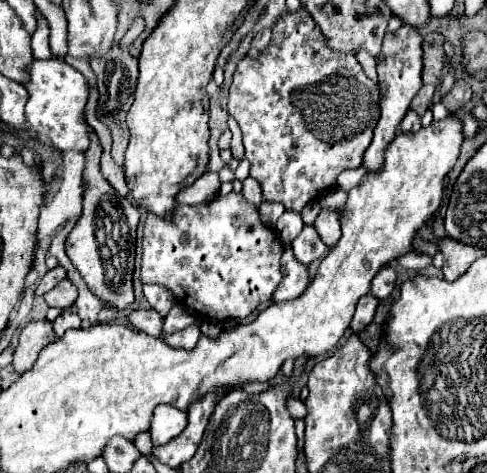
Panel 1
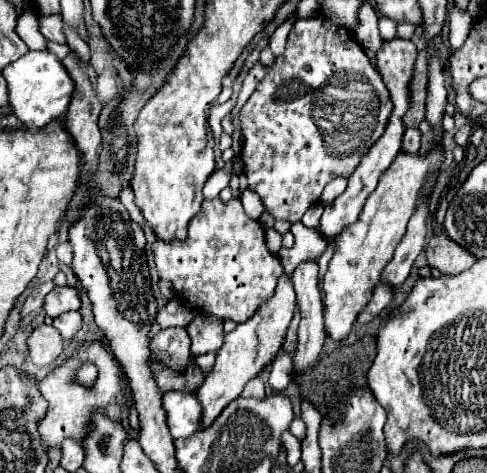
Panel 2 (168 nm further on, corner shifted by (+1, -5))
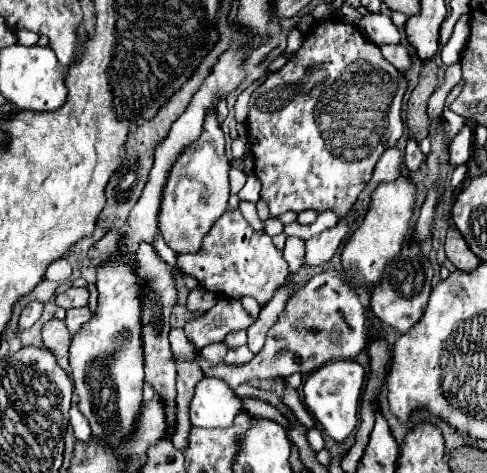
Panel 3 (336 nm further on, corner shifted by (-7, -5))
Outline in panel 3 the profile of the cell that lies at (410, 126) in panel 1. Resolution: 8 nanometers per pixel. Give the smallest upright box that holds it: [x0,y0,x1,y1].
[404,139,424,171]

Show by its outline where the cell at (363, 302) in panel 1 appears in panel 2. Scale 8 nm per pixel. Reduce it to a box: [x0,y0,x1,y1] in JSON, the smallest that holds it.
[358,283,394,323]

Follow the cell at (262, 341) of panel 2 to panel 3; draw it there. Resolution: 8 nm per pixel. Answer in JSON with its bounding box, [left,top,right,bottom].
[224,347,252,365]

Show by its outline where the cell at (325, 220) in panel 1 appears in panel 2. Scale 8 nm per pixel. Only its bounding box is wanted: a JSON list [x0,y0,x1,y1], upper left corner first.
[278,223,328,275]

